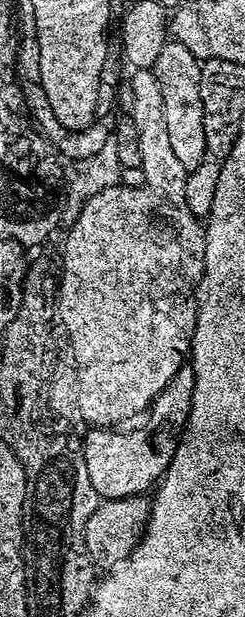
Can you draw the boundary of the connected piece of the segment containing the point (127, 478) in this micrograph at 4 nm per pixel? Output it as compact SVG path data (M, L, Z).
M97 426L86 432L83 441L87 478L91 478L91 486L95 486L98 497L106 500L122 500L148 493L169 469L168 451L160 452L141 432L121 431L125 430Z

